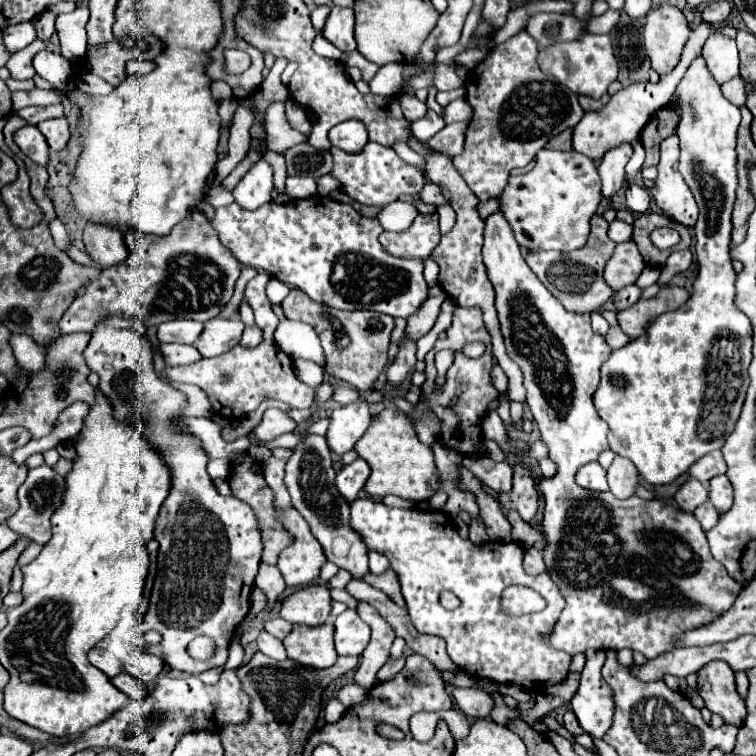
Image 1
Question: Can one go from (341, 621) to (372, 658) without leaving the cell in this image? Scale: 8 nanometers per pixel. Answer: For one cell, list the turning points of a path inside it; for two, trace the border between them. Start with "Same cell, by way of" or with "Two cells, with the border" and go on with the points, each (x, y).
Two cells, with the border (356, 610), (358, 616), (371, 628), (370, 641), (360, 658)

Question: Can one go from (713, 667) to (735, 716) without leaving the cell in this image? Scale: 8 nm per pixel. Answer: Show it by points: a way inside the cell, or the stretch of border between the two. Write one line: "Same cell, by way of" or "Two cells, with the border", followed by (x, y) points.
Same cell, by way of (725, 700)

